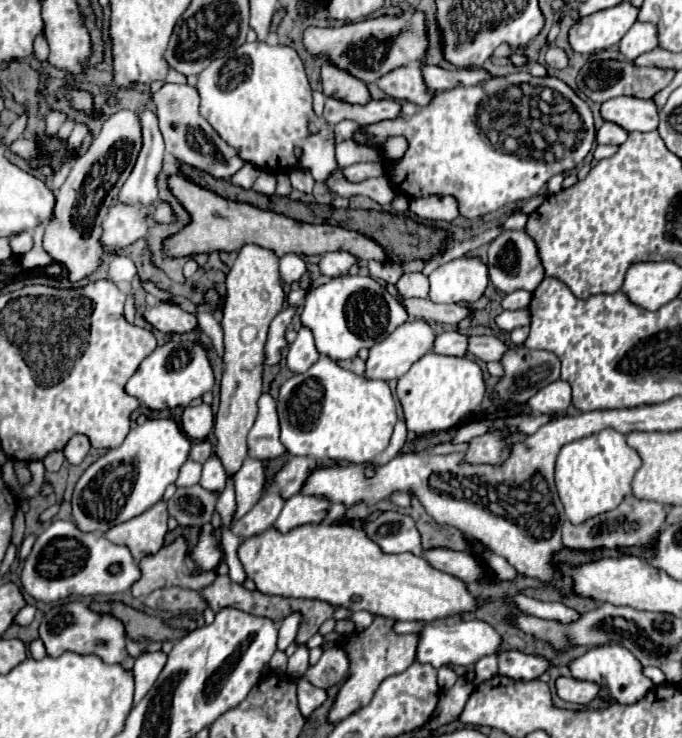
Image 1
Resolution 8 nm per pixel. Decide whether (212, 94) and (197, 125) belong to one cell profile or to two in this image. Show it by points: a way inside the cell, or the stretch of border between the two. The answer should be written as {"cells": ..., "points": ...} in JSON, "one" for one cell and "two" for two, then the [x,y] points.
{"cells":"two","points":[[197,87],[201,99],[200,113],[212,125],[214,131],[230,147],[236,149],[238,155],[246,163]]}

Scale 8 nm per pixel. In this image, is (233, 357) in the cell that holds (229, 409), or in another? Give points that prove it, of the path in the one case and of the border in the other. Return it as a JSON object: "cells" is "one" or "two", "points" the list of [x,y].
{"cells":"one","points":[[245,387],[240,377]]}

